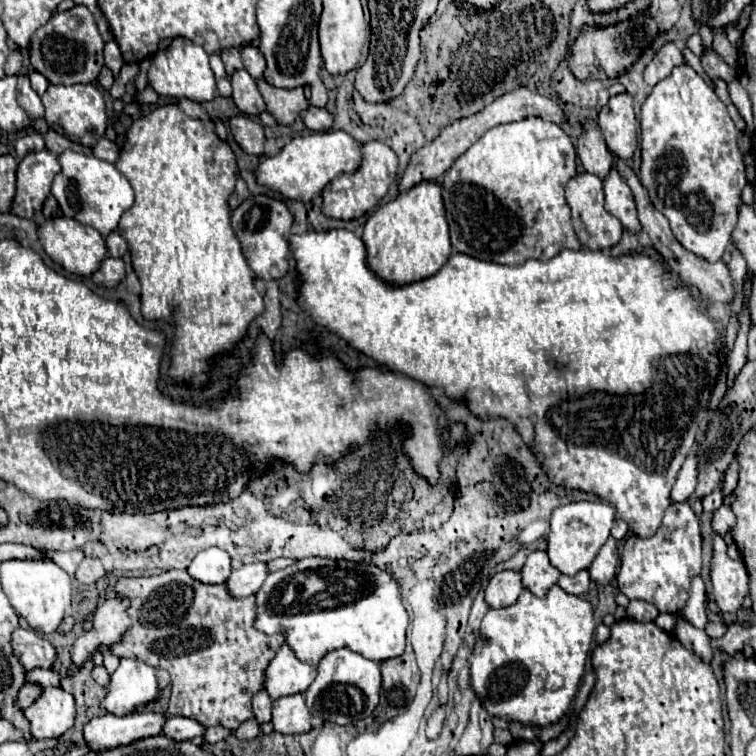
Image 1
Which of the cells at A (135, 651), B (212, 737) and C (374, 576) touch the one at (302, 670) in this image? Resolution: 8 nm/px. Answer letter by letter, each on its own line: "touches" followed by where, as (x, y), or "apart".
A: touches (267, 665)
B: apart
C: touches (297, 657)

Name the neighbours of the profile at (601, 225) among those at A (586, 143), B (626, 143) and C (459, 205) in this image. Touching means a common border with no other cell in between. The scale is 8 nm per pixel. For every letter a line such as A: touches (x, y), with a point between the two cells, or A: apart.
A: touches (595, 175)
B: apart
C: touches (570, 211)

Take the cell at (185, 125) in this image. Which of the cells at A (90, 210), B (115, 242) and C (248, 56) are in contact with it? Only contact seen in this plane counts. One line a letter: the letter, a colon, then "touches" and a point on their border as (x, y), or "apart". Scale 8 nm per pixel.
A: touches (132, 190)
B: touches (124, 238)
C: apart

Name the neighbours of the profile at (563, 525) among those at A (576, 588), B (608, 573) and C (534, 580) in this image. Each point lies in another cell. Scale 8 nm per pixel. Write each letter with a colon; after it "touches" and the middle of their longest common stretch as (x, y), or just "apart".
A: touches (573, 575)
B: touches (598, 551)
C: touches (552, 563)

